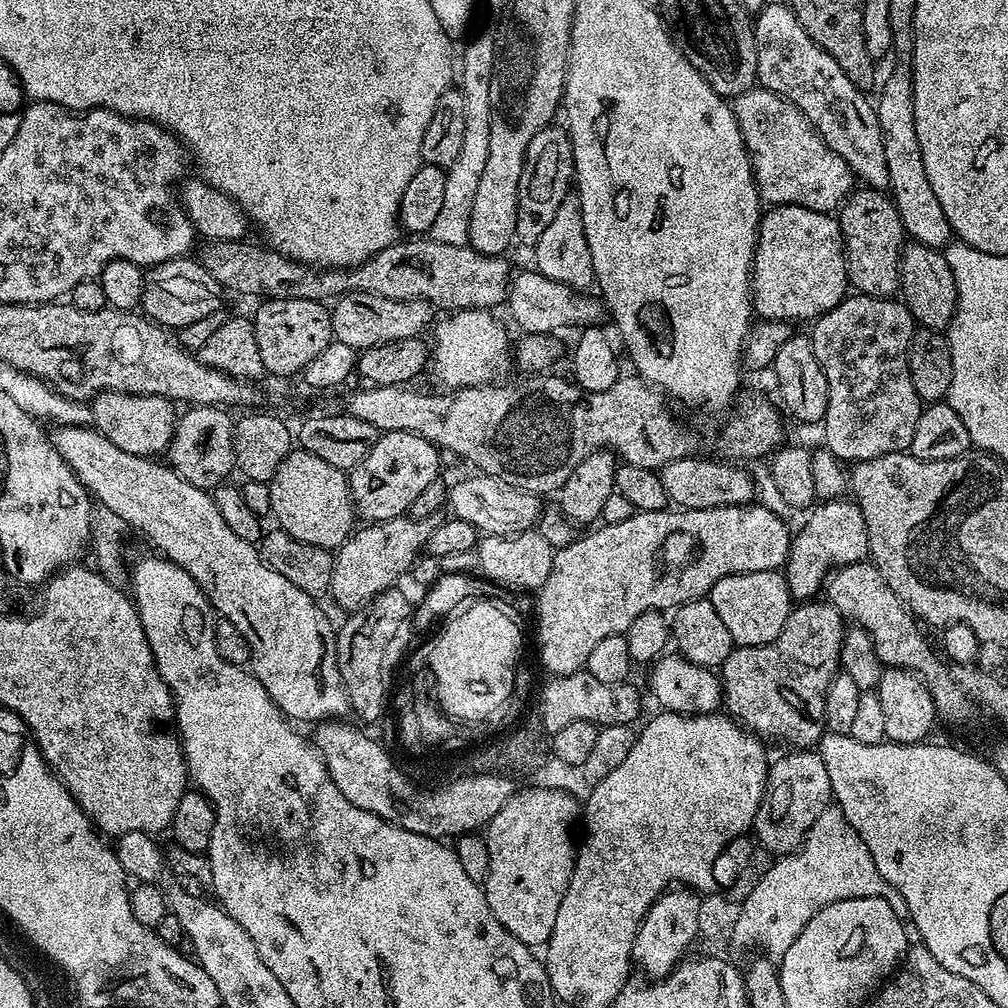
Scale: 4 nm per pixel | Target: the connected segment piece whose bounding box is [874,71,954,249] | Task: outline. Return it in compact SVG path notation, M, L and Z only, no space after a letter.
M907 71L892 76L879 89L880 101L875 101L878 126L882 130L882 146L886 150L886 170L888 171L887 191L896 205L898 214L904 223L905 233L915 243L925 244L931 248L943 249L953 239L954 233L950 222L946 222L946 214L942 214L942 206L938 198L934 198L934 190L930 186L930 178L926 178L926 166L922 162L922 146L918 146L918 130L914 130L914 94L912 93L912 77Z

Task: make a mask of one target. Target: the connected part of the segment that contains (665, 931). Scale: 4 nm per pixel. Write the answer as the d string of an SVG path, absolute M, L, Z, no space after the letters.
M684 886L665 890L650 906L638 926L638 934L632 947L632 962L649 981L655 982L669 976L681 960L685 959L688 947L698 940L698 914L701 897Z

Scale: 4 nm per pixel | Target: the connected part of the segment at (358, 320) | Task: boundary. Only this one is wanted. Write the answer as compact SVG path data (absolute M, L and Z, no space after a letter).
M347 292L331 305L332 334L338 342L357 350L373 348L386 342L398 342L402 338L420 336L434 313L427 300L395 300L375 296L370 292Z

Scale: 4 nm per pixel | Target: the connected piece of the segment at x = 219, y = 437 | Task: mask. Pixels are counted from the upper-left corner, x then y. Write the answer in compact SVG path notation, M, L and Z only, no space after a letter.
M201 404L187 409L188 412L176 421L176 432L172 435L172 443L166 453L167 463L194 486L205 490L215 490L229 479L228 476L236 468L234 454L233 417L228 417L223 407Z

